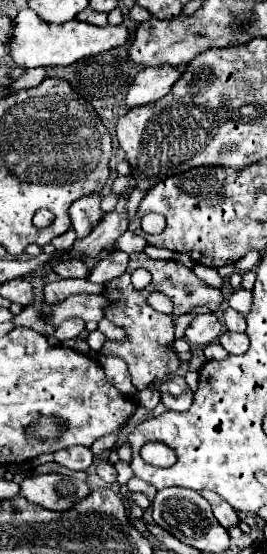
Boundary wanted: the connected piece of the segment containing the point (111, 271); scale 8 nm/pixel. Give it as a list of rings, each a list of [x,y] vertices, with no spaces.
[[[122,251],[108,253],[92,269],[90,281],[92,283],[108,283],[108,281],[120,277],[122,273],[126,273],[126,269],[128,269],[128,255],[126,253],[122,253]]]

